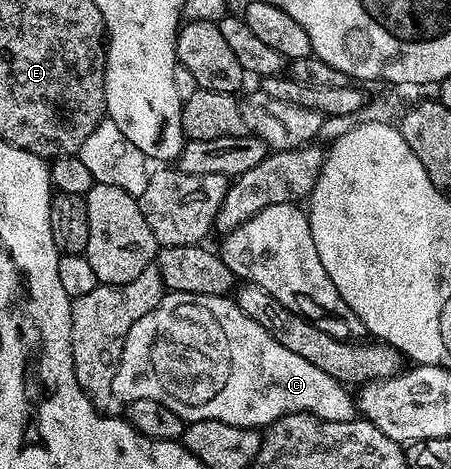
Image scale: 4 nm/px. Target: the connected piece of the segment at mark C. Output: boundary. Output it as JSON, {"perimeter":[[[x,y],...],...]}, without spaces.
{"perimeter":[[[168,291],[163,297],[163,301],[145,318],[133,322],[133,330],[125,338],[125,346],[121,354],[121,362],[117,366],[117,374],[113,378],[112,397],[116,401],[130,402],[137,398],[153,398],[153,402],[161,402],[161,406],[169,406],[173,414],[177,414],[185,422],[193,420],[220,420],[229,426],[241,426],[242,428],[254,428],[256,430],[266,429],[272,424],[276,424],[282,416],[288,416],[294,412],[307,412],[311,416],[316,416],[329,422],[345,422],[356,419],[357,404],[349,393],[348,385],[337,382],[337,378],[329,378],[325,370],[320,370],[318,366],[313,366],[313,362],[305,362],[305,358],[300,358],[298,354],[293,354],[293,350],[288,350],[286,346],[281,346],[265,326],[257,326],[249,314],[245,314],[237,305],[234,299],[227,296],[210,297],[208,294],[193,294]]]}

